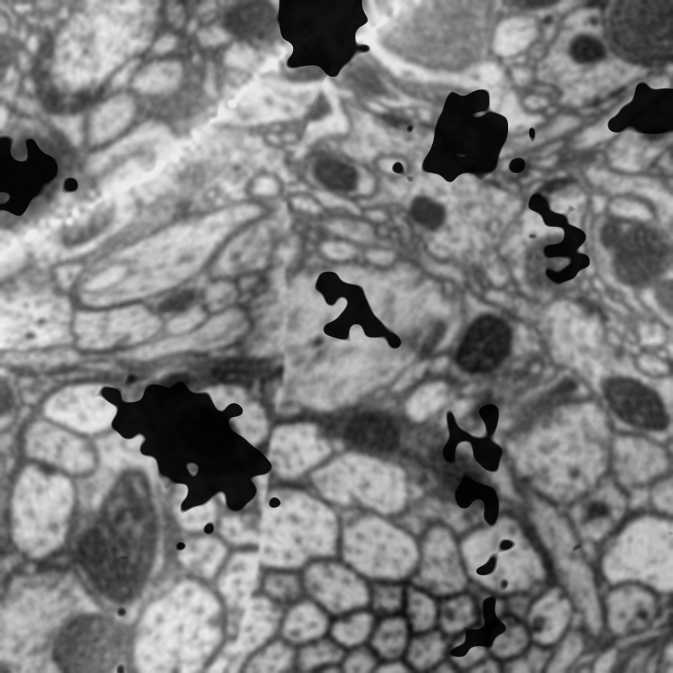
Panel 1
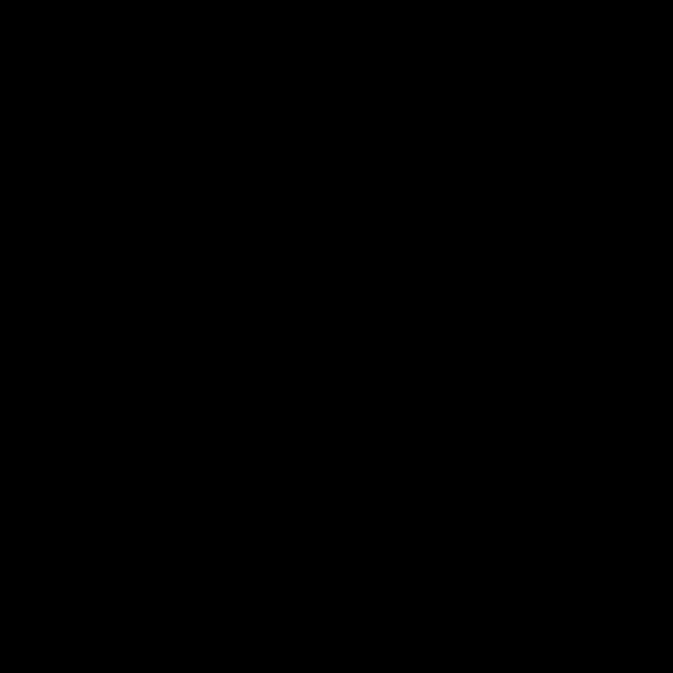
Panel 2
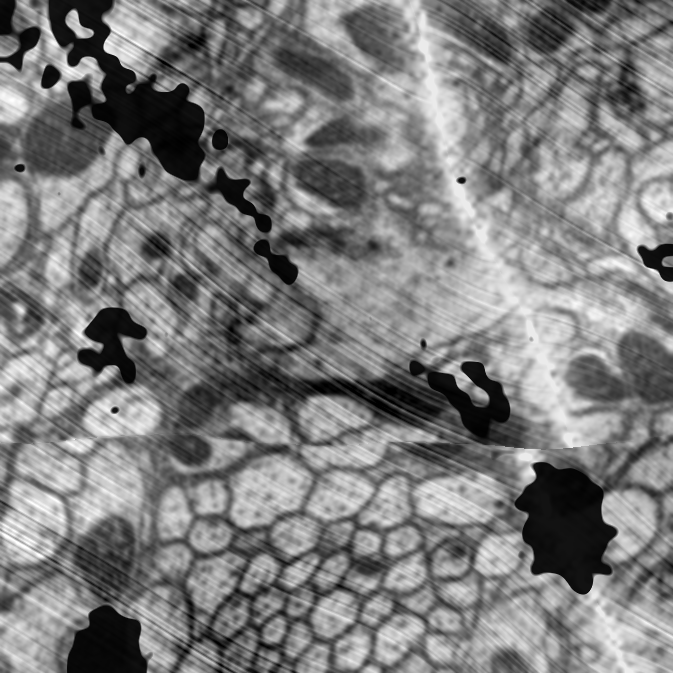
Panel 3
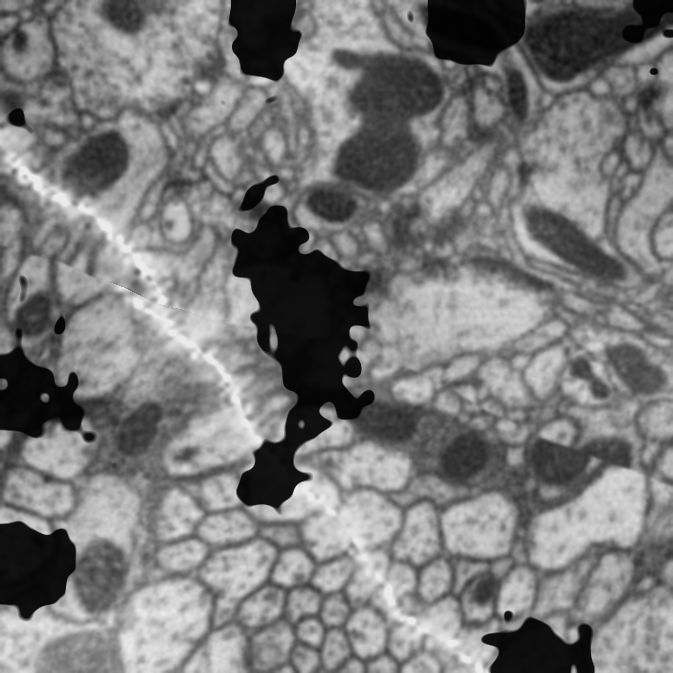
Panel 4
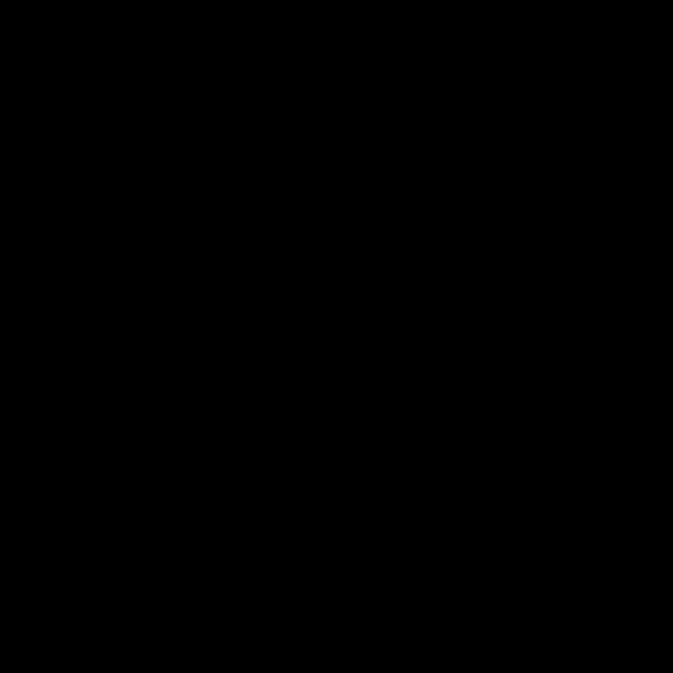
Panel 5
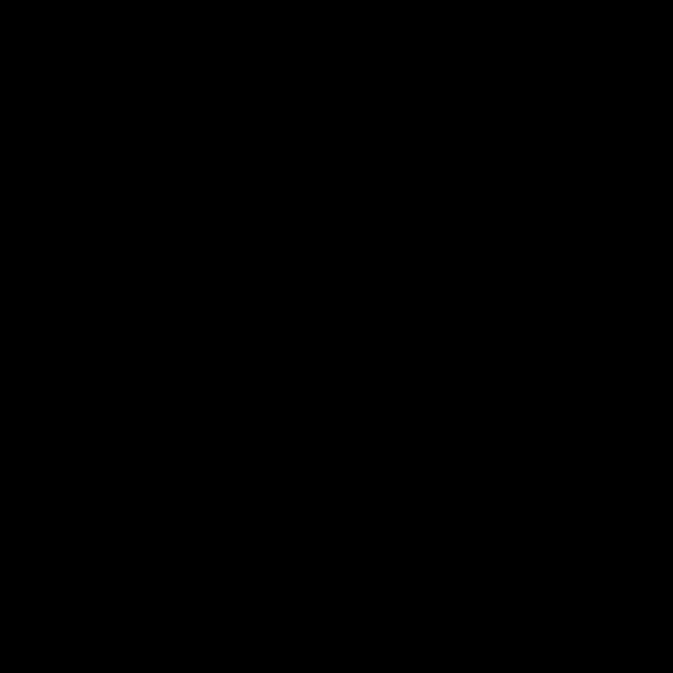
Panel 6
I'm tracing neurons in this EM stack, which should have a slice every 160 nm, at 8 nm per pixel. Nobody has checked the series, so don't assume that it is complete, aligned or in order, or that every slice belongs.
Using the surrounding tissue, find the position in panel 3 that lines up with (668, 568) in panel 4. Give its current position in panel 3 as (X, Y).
(654, 575)

